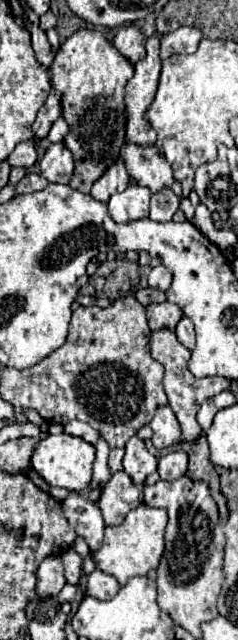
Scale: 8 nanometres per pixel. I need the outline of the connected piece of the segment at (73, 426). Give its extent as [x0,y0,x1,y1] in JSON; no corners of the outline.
[65,421,99,445]

